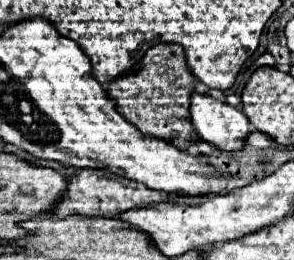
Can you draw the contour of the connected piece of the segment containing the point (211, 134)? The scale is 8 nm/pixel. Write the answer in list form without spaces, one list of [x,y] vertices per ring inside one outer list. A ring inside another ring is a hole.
[[[193,93],[189,113],[195,133],[203,141],[225,151],[241,149],[245,135],[251,133],[251,123],[245,113],[211,95]]]

